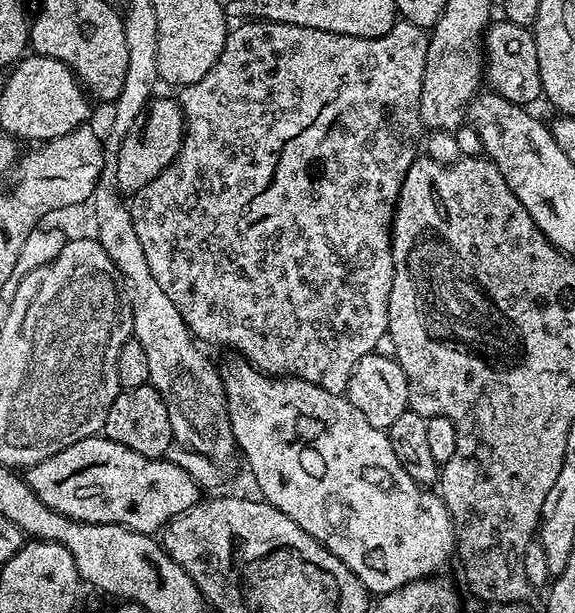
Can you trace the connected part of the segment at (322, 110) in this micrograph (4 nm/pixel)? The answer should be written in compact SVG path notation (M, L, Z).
M244 21L241 27L233 26L226 37L226 45L220 54L220 60L202 77L202 81L194 81L189 87L183 88L179 92L178 102L180 108L184 110L184 144L178 153L178 157L168 168L150 185L146 185L130 199L130 210L134 221L134 233L138 233L138 242L142 244L142 253L146 253L146 265L150 265L150 273L154 273L154 281L158 281L158 286L170 301L182 313L186 325L190 328L193 336L197 340L208 343L225 343L228 347L233 347L233 352L239 353L243 358L251 361L261 371L270 375L281 377L295 377L305 379L322 389L326 389L335 395L344 395L348 389L348 382L352 376L352 371L362 361L362 357L373 354L380 342L385 342L388 334L388 302L390 301L390 285L394 281L394 257L392 256L392 216L396 214L396 202L400 200L400 190L402 181L410 169L410 165L417 159L418 151L416 146L421 146L422 136L426 128L420 116L420 102L422 101L422 81L424 80L424 70L426 69L426 49L428 48L429 32L425 28L397 21L390 30L382 37L367 39L366 37L350 37L342 33L330 33L322 29L310 29L290 25L289 23L270 23L267 21Z

